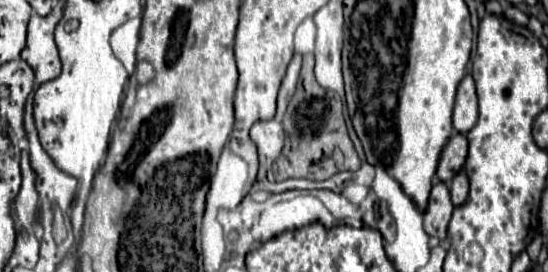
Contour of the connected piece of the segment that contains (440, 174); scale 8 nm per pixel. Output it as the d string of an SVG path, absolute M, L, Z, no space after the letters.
M455 132L441 150L441 158L439 158L435 176L443 182L449 182L463 168L465 158L467 158L467 136Z

